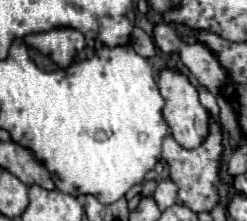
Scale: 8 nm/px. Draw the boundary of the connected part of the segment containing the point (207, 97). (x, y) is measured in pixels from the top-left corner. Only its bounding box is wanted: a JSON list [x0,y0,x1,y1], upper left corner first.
[198,87,220,117]

